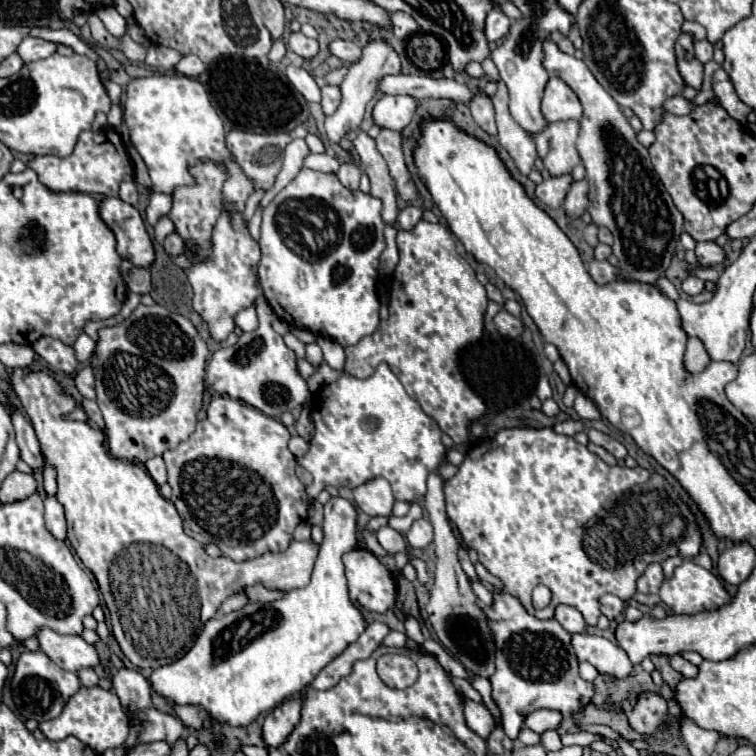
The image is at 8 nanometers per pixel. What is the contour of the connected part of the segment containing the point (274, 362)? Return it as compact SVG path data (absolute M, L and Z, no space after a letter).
M257 298L255 308L259 316L259 328L253 332L245 332L235 346L219 348L211 356L207 364L205 386L211 388L215 394L243 400L245 404L261 410L263 414L279 418L283 412L301 406L311 396L311 390L297 372L295 352L289 350L283 338L271 328L275 314L265 302L265 298Z

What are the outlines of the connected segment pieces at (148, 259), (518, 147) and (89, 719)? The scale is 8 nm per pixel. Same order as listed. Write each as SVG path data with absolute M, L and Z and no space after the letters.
M105 198L101 202L101 218L117 238L117 252L131 260L137 268L149 268L155 262L155 248L145 228L141 214L119 198Z
M499 82L497 86L497 94L493 96L493 106L495 106L495 118L497 118L497 126L499 126L499 144L509 152L511 160L515 162L517 170L527 176L533 170L533 162L537 158L537 150L535 150L535 142L533 138L527 134L527 130L523 130L509 114L507 108L509 96L507 96L507 88L503 82Z
M81 686L77 690L77 694L73 694L69 698L69 702L65 704L61 716L57 716L55 720L41 722L39 730L49 740L63 740L67 736L75 736L81 742L85 742L87 746L91 746L93 750L97 750L99 754L103 754L107 748L123 746L127 736L129 736L127 714L123 712L123 706L121 706L117 694L113 694L109 690L103 690L99 686L91 686L91 688Z

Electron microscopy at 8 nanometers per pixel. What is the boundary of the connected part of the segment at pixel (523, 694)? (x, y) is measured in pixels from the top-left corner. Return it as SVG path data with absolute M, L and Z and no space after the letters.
M495 592L495 604L491 608L487 608L485 614L489 620L489 628L493 630L493 640L495 640L495 648L497 648L495 650L497 670L489 678L489 682L493 686L493 700L497 702L497 706L501 708L501 714L503 714L503 732L513 742L517 740L521 724L527 718L527 714L541 710L541 708L551 708L551 710L563 712L563 716L573 716L575 712L579 712L581 706L591 702L593 684L579 678L577 656L571 646L571 634L567 630L563 630L563 626L557 620L545 620L545 622L537 620L535 616L527 614L525 608L521 606L521 602L507 592Z

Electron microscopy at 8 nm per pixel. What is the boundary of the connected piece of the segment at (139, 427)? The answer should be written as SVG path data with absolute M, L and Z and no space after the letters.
M155 304L155 306L139 306L125 322L113 326L113 328L103 328L99 330L99 342L97 342L97 348L91 356L91 368L95 372L95 390L97 390L97 404L101 408L101 414L105 418L105 424L107 424L107 444L109 444L109 450L115 458L121 458L121 460L133 460L137 458L139 462L145 462L153 456L161 456L165 450L169 448L175 448L181 440L189 438L189 434L195 430L195 424L197 424L197 412L201 408L201 400L203 400L203 382L201 382L201 374L205 378L205 362L207 362L207 356L209 356L209 350L207 350L207 344L203 342L203 338L197 334L195 326L191 324L189 318L181 316L181 314L175 314L175 312L169 312L167 308Z

